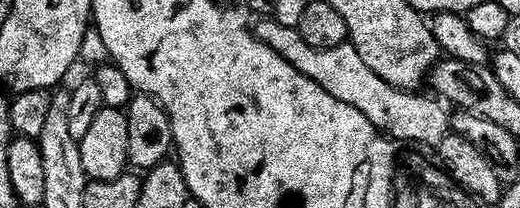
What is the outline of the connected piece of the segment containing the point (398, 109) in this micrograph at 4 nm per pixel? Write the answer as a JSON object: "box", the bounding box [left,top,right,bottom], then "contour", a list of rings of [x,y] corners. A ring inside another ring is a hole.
{"box":[254,19,450,147],"contour":[[[275,19],[257,21],[260,22],[254,25],[254,32],[263,45],[282,55],[302,75],[317,81],[331,97],[362,111],[373,130],[392,139],[397,137],[400,141],[417,141],[420,145],[432,147],[439,146],[441,139],[448,136],[450,113],[443,109],[445,106],[435,96],[423,97],[420,91],[397,89],[395,85],[386,83],[378,75],[374,75],[374,71],[370,71],[366,63],[362,63],[362,55],[358,55],[351,43],[329,49],[315,49],[307,45],[296,29],[282,27],[282,23]]]}

